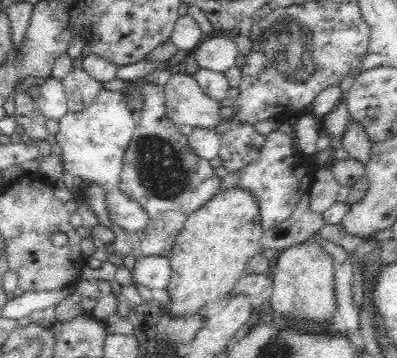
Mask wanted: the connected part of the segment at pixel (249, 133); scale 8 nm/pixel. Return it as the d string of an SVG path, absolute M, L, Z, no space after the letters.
M221 118L214 131L219 134L219 156L228 173L240 172L257 159L266 137L254 129L253 124L242 124L237 118Z

